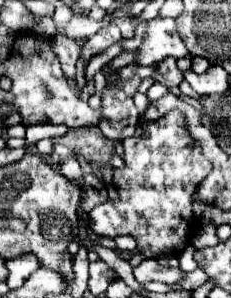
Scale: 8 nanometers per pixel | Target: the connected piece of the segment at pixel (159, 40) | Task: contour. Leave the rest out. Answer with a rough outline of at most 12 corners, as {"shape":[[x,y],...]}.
{"shape":[[157,17],[135,55],[141,65],[165,57],[181,59],[189,51],[175,21]]}

